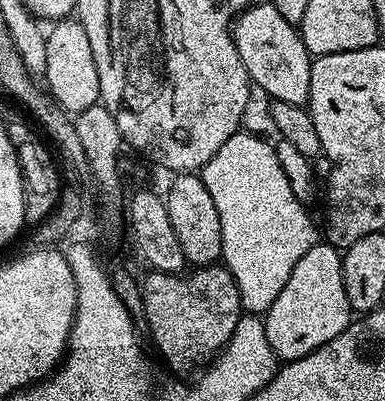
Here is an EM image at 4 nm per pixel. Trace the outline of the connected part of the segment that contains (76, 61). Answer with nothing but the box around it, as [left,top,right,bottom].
[42,17,100,113]

